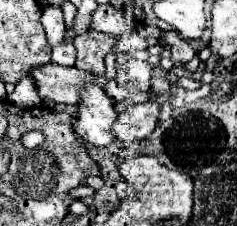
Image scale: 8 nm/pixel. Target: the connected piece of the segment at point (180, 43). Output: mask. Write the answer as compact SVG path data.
M174 30L172 32L164 32L164 38L170 42L172 46L172 58L174 60L180 60L180 62L188 62L196 56L196 50L190 48Z

